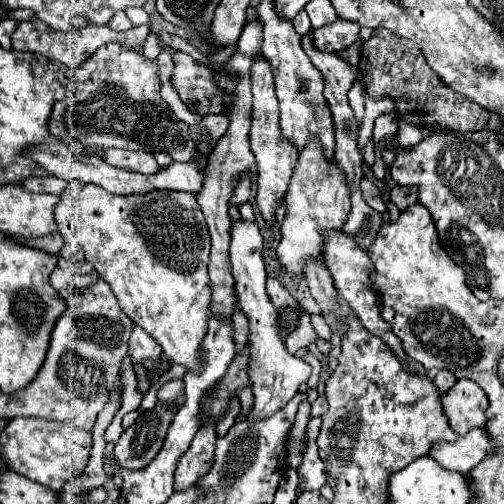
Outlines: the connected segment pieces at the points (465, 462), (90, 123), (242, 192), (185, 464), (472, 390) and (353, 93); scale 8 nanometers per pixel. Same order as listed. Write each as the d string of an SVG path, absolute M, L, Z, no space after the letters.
M472 429L454 443L436 441L428 455L444 469L470 473L488 453L492 453L492 441L488 441L488 433L484 433L484 429Z
M106 43L76 71L68 95L56 101L50 115L50 133L60 141L80 139L84 145L96 147L162 151L174 161L190 161L198 155L198 145L190 137L190 127L176 119L158 89L158 67L154 61L134 49Z
M246 173L246 175L240 179L240 183L236 185L236 191L234 191L230 203L240 205L240 203L248 201L248 197L250 197L250 173Z
M208 421L204 427L198 429L198 433L190 443L190 449L178 461L174 473L176 491L186 491L188 487L196 485L198 479L204 477L208 469L212 469L214 447L216 447L216 431L214 431L214 423Z
M468 379L456 381L456 385L442 397L442 409L458 435L464 435L472 427L486 425L488 397L486 393Z
M360 82L355 83L350 89L350 91L348 92L349 104L354 112L354 117L358 121L361 121L363 119L364 112L365 112L364 92L365 89Z

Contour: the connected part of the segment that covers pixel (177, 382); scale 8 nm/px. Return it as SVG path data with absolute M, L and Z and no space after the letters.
M174 379L174 381L170 381L170 383L166 383L160 391L158 391L158 401L162 403L170 403L170 401L174 401L174 403L178 403L178 397L182 395L182 391L184 391L184 383L182 383L182 379Z

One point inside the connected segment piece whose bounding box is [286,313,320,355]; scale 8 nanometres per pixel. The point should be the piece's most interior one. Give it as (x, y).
(305, 335)

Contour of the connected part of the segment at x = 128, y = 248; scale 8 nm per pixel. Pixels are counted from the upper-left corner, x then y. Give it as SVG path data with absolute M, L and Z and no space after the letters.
M98 185L70 187L56 205L56 223L66 243L76 241L86 255L86 261L112 287L122 311L140 325L152 339L158 341L168 361L202 371L200 345L208 331L208 313L212 303L212 287L208 277L210 235L204 213L194 193L184 191L152 191L146 195L112 195Z

